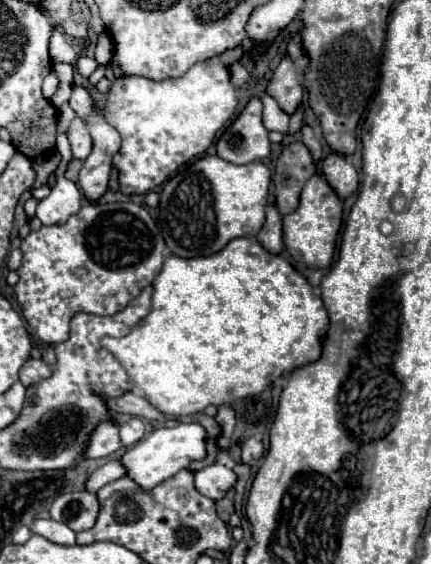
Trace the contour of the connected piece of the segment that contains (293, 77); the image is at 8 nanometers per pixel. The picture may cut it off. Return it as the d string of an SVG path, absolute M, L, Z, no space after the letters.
M300 32L292 36L288 42L286 54L278 68L274 70L272 82L268 84L268 94L280 104L280 108L288 114L296 110L296 106L302 102L304 96L304 86L302 86L302 74L304 68L308 66L310 58L306 58L306 52L302 50L302 40Z

